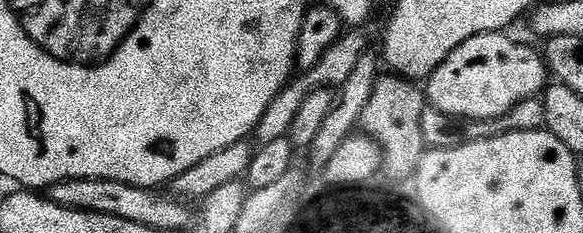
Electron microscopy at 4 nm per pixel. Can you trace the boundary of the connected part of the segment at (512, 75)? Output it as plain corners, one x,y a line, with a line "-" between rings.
506,32
477,34
460,44
425,83
429,105
452,118
483,122
504,116
520,100
541,95
548,82
543,55
522,42
513,42
508,35

